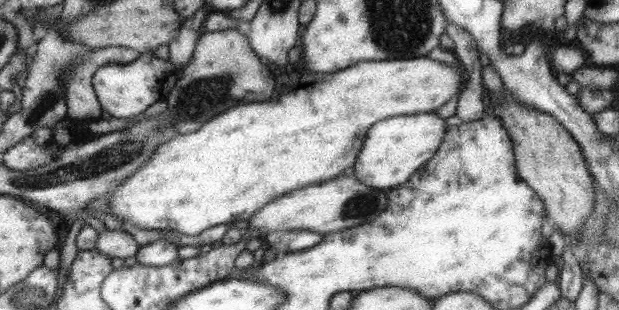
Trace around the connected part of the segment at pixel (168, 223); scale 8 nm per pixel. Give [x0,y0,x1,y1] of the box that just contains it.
[108,56,461,236]

